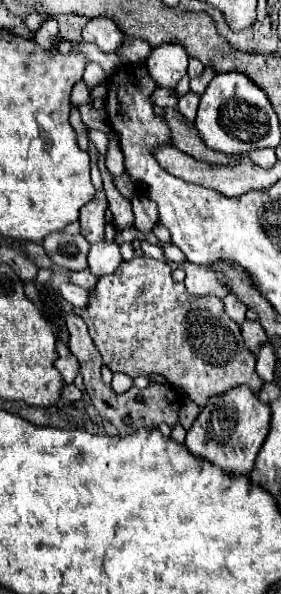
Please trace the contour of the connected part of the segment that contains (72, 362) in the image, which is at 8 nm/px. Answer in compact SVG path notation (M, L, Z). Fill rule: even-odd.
M58 342L58 354L60 356L54 362L54 368L62 374L62 378L64 378L66 384L72 384L74 378L76 378L76 374L78 374L78 360L68 352L68 346L62 344L62 342Z

